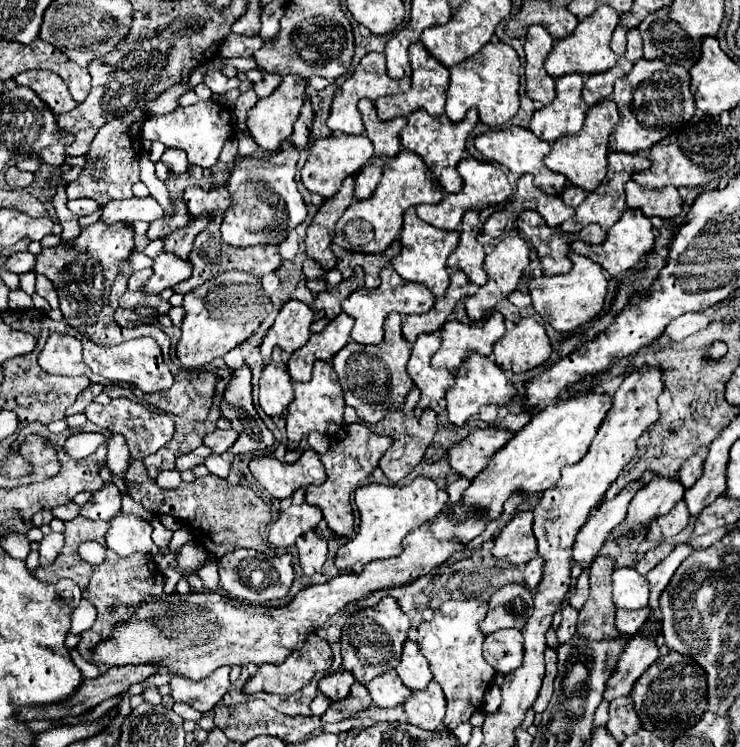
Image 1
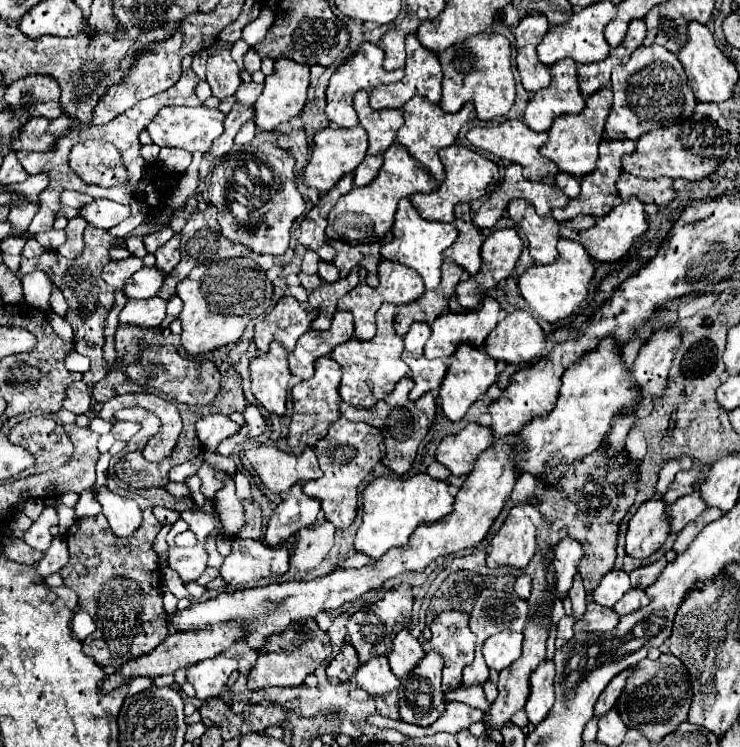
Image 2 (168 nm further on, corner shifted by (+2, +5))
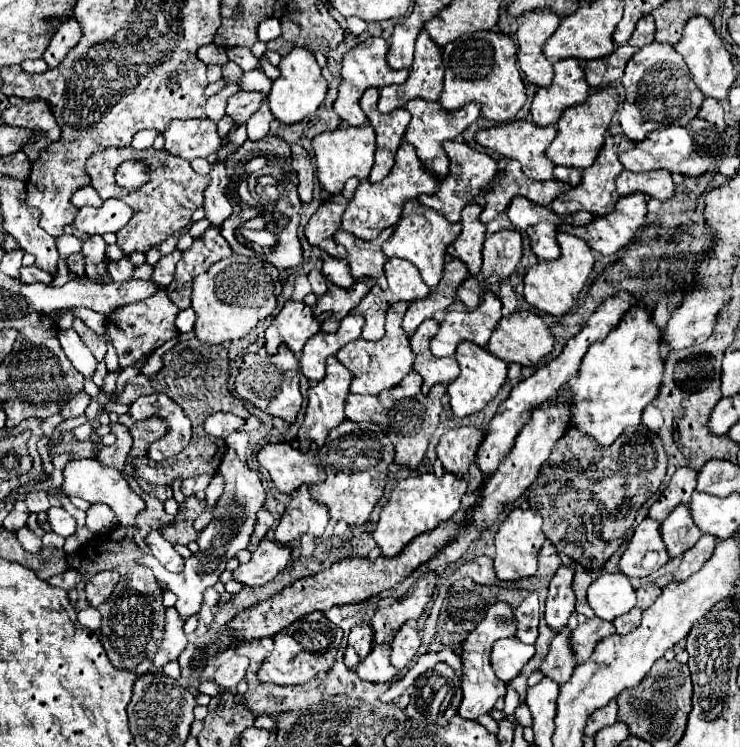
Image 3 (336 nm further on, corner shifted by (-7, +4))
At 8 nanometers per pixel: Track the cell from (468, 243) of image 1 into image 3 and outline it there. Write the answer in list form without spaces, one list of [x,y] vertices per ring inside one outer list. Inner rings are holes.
[[[468,204],[462,210],[462,232],[456,238],[454,244],[450,244],[448,254],[452,258],[462,260],[470,274],[478,274],[482,270],[482,244],[484,244],[484,234],[486,226],[478,220],[482,208],[478,204]]]

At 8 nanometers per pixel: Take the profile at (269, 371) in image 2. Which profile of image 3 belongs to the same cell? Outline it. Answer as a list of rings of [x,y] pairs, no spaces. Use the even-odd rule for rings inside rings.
[[[282,344],[274,356],[270,354],[246,354],[244,364],[240,366],[240,374],[236,378],[236,394],[260,408],[266,414],[278,416],[286,422],[294,422],[298,410],[302,408],[302,394],[298,388],[300,382],[300,366],[296,356]]]

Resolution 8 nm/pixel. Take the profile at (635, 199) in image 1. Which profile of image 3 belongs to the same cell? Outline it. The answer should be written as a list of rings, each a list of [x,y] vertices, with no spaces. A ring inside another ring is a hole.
[[[624,170],[622,176],[618,176],[616,188],[618,188],[620,196],[642,192],[642,194],[658,198],[662,202],[670,200],[674,196],[674,190],[676,190],[670,172],[648,172],[648,174],[642,172],[642,174],[632,174],[628,170]]]

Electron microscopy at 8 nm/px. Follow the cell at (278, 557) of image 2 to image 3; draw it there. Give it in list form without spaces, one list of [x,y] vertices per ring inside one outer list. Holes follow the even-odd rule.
[[[262,538],[256,550],[252,552],[250,562],[240,564],[232,574],[234,574],[234,580],[242,582],[244,586],[262,586],[274,580],[280,572],[284,572],[290,560],[292,556],[288,546]]]

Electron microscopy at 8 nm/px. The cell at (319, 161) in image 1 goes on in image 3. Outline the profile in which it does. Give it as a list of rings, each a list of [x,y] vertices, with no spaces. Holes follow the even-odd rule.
[[[366,124],[366,126],[348,126],[348,128],[336,128],[332,132],[322,132],[314,136],[312,148],[314,148],[316,176],[320,186],[330,194],[338,194],[344,188],[348,178],[352,176],[360,180],[368,178],[374,164],[374,150],[376,150],[374,128]]]

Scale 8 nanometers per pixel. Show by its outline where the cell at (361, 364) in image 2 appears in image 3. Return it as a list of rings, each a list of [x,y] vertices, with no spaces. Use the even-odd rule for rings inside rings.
[[[396,302],[388,312],[386,312],[386,336],[378,342],[368,342],[362,338],[356,338],[342,346],[336,354],[336,358],[346,364],[346,368],[354,374],[350,392],[352,394],[380,394],[384,390],[390,390],[398,386],[406,374],[412,372],[414,366],[414,352],[408,344],[408,336],[402,330],[402,316],[408,308],[408,302]]]

